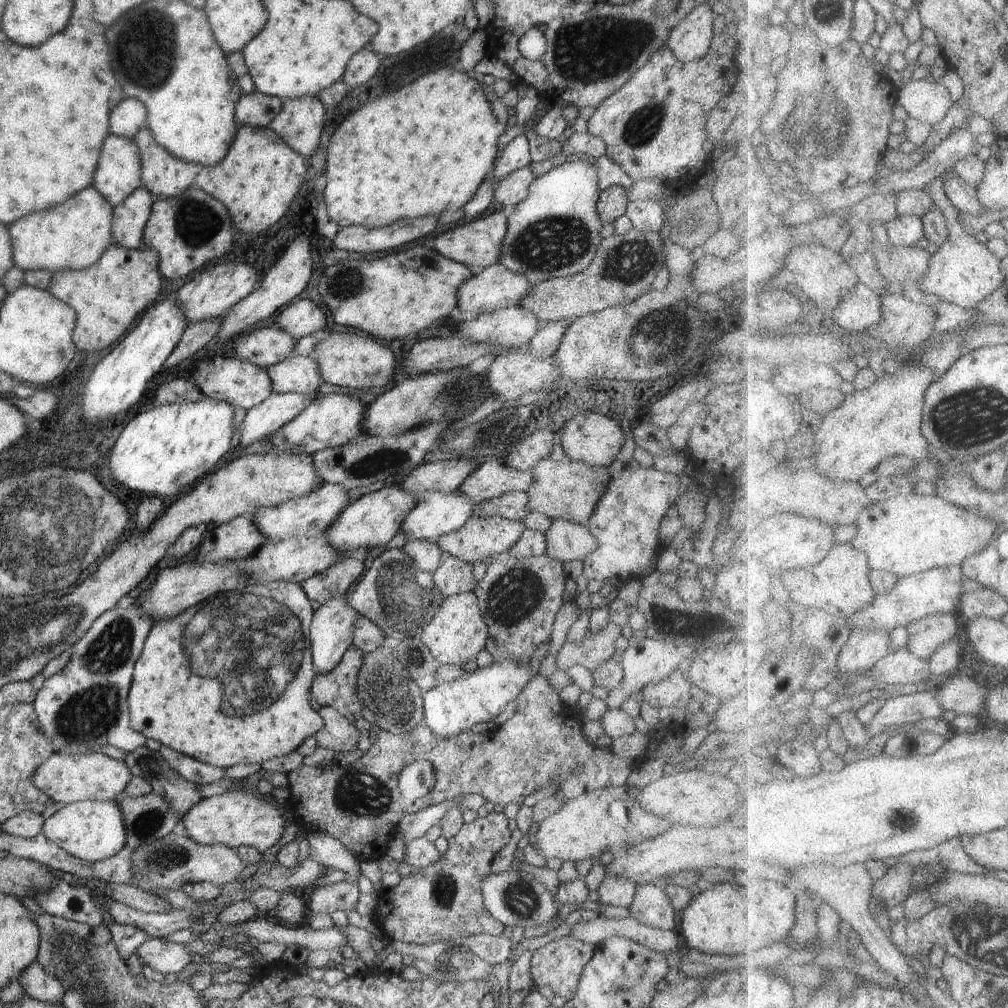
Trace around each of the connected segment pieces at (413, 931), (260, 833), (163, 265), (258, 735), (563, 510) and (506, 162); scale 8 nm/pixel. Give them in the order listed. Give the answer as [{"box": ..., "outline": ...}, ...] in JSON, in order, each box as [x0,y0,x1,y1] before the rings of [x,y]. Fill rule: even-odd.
[{"box":[373,811,512,945],"outline":[[[492,811],[487,816],[478,817],[472,823],[464,823],[462,828],[449,838],[448,849],[436,862],[414,870],[415,873],[402,877],[396,886],[379,894],[373,916],[383,936],[387,936],[390,941],[401,940],[430,945],[436,940],[443,941],[458,933],[467,938],[479,934],[502,935],[505,926],[488,912],[481,888],[482,872],[489,871],[495,854],[510,842],[512,832],[508,829],[508,821],[504,813]]]},{"box":[179,789,286,853],"outline":[[[230,789],[220,795],[200,799],[194,806],[188,809],[181,818],[179,831],[184,836],[191,838],[194,842],[203,845],[228,845],[230,848],[238,850],[240,847],[254,847],[263,853],[271,849],[286,830],[286,820],[280,816],[277,809],[272,804],[267,804],[255,795],[241,790]]]},{"box":[142,187,232,280],"outline":[[[190,187],[175,197],[157,197],[151,204],[142,240],[144,247],[158,251],[159,273],[166,280],[180,280],[195,270],[214,264],[232,248],[232,220],[224,204],[201,188]]]},{"box":[127,581,324,769],"outline":[[[276,581],[257,585],[252,583],[244,586],[241,590],[222,592],[211,596],[198,606],[187,608],[170,620],[154,622],[144,641],[140,656],[136,660],[133,679],[127,696],[131,727],[146,738],[154,738],[154,740],[161,742],[162,745],[173,748],[176,752],[223,769],[234,766],[234,764],[240,764],[240,762],[262,764],[265,760],[270,760],[274,756],[284,756],[296,751],[303,743],[303,740],[315,735],[324,726],[324,721],[318,711],[313,708],[312,702],[310,702],[311,696],[309,695],[309,690],[316,674],[313,658],[309,650],[310,640],[308,636],[313,614],[312,602],[299,584],[288,581]],[[204,676],[218,678],[218,680],[222,680],[224,686],[228,686],[232,690],[232,692],[228,690],[226,696],[222,697],[221,704],[222,686],[220,686],[220,682],[204,678]]]},{"box":[525,458,612,526],"outline":[[[568,458],[555,461],[540,459],[532,470],[535,483],[525,492],[528,495],[528,512],[536,511],[548,518],[566,519],[586,526],[592,511],[595,511],[598,499],[605,491],[611,479],[612,467],[595,467]]]},{"box":[492,135,530,182],"outline":[[[526,135],[514,137],[504,147],[495,164],[494,172],[492,172],[495,182],[519,168],[528,167],[530,163],[530,147]]]}]

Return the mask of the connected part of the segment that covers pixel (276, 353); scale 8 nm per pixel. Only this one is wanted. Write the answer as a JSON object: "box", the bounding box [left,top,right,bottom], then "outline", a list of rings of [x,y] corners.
{"box":[232,325,295,369],"outline":[[[273,325],[253,328],[236,337],[232,342],[234,354],[240,360],[267,369],[292,356],[295,340],[290,333],[277,329]]]}

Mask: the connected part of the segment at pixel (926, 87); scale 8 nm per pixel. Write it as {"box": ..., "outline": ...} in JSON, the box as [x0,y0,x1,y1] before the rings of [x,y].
{"box":[899,76,955,126],"outline":[[[921,76],[901,89],[899,104],[910,116],[934,126],[942,122],[955,105],[952,92],[946,86],[938,80],[927,82]]]}

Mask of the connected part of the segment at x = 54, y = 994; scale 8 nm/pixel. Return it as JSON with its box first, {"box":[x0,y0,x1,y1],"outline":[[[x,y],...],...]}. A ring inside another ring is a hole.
{"box":[17,962,63,1003],"outline":[[[37,962],[26,967],[17,979],[26,995],[47,1003],[61,1003],[63,984],[57,976],[49,975]]]}

